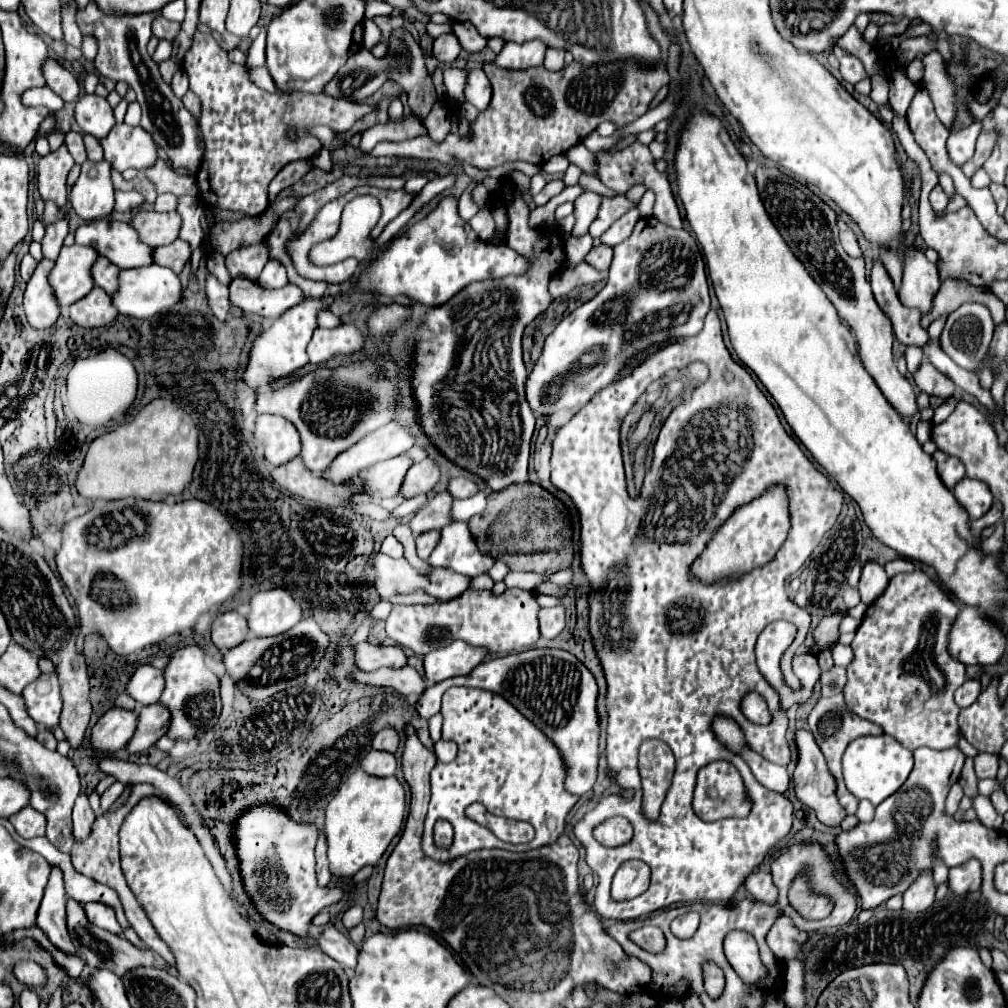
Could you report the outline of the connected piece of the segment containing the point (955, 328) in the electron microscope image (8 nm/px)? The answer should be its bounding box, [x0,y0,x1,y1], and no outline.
[941,303,995,371]

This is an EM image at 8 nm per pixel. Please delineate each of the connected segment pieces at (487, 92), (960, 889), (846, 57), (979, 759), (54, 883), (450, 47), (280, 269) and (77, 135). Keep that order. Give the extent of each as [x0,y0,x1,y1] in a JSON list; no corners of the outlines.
[[465,69,491,111],[949,859,981,895],[833,47,867,85],[975,753,999,777],[37,867,75,951],[433,35,461,65],[259,259,289,289],[65,131,87,165]]

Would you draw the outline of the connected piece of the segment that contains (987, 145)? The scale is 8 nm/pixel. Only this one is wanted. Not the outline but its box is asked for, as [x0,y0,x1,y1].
[961,131,999,177]

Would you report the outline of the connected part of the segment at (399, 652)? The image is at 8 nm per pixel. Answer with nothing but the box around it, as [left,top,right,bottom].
[355,643,407,671]

